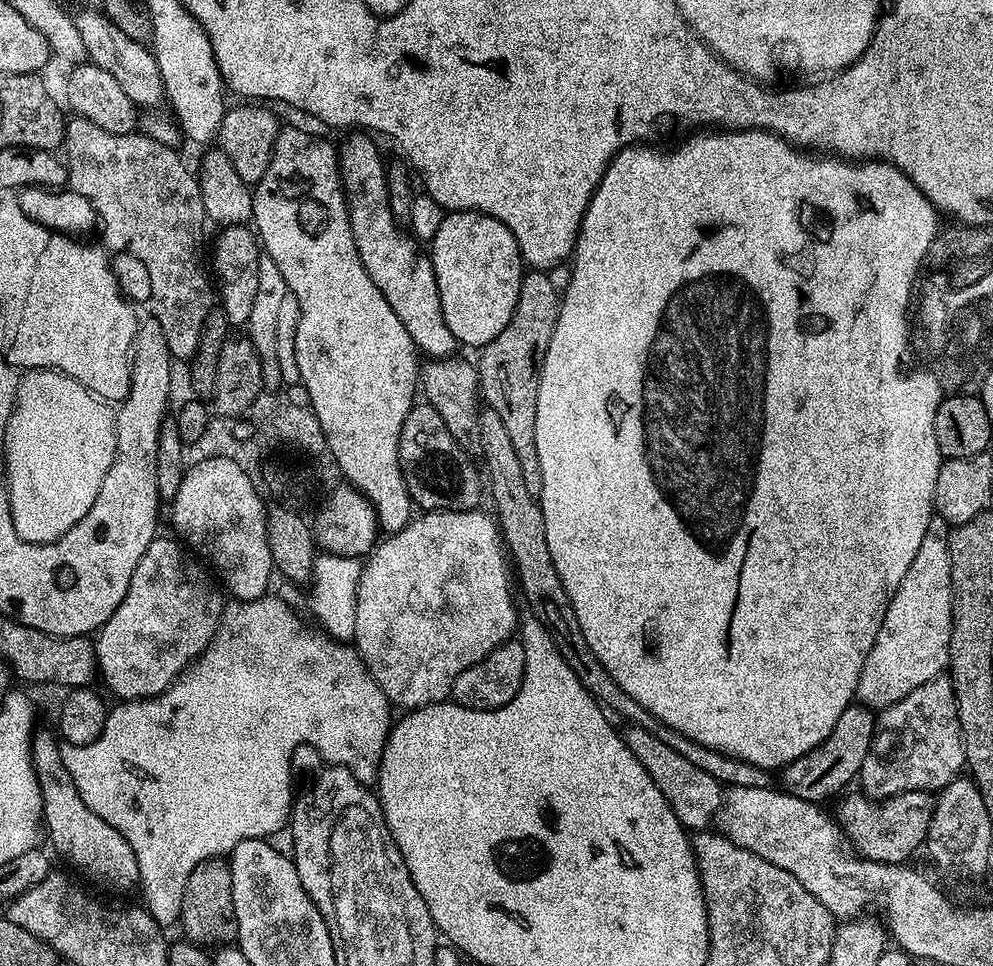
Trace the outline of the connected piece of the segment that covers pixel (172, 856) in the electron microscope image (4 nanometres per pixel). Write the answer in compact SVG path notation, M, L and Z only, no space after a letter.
M265 594L256 600L241 600L239 602L232 602L223 609L220 616L220 622L216 628L216 632L209 641L207 648L193 660L185 670L173 680L164 692L159 696L149 696L148 699L136 699L131 702L120 702L116 705L117 708L107 713L104 718L104 729L101 730L100 736L94 738L94 742L89 744L69 744L63 749L62 759L64 762L64 769L70 774L72 785L78 790L78 794L82 798L82 802L86 802L86 806L90 810L94 810L94 814L98 814L98 818L102 818L102 822L106 822L110 826L114 826L114 830L118 830L118 834L122 834L122 838L126 838L126 842L130 844L130 850L134 850L134 858L138 862L138 870L140 871L140 878L138 881L138 888L144 891L143 903L146 905L149 914L155 918L157 924L161 929L168 930L171 924L175 925L180 918L180 911L182 910L182 894L186 890L186 878L190 878L190 870L194 870L194 866L198 866L204 860L211 860L213 858L223 857L225 854L231 853L232 848L242 840L259 840L261 838L271 837L271 832L276 832L280 827L287 825L290 820L290 813L294 807L292 801L292 751L295 750L299 744L309 744L312 748L317 748L320 752L328 752L327 763L332 766L339 766L341 768L351 768L354 778L365 786L375 785L377 778L380 777L380 759L382 758L382 750L384 749L385 737L380 736L380 732L376 728L387 729L393 723L394 713L393 705L388 703L386 694L380 689L378 684L374 682L374 678L368 672L364 661L360 659L360 653L356 651L351 643L341 642L339 639L333 638L327 631L319 630L320 632L300 632L300 624L292 617L292 612L280 600L275 600L272 594Z

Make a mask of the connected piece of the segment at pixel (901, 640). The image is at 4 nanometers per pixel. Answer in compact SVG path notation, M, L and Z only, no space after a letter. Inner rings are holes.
M938 514L933 515L928 521L926 536L922 538L924 548L918 546L918 552L928 552L928 556L914 554L910 570L906 570L906 576L888 603L882 626L862 666L856 687L859 703L873 710L898 702L910 694L910 690L930 682L945 671L952 629L949 531L948 521ZM932 572L936 572L936 576L932 576Z

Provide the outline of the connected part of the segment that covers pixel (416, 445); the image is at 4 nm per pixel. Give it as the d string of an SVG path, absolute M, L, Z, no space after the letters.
M427 402L413 403L402 422L400 431L400 469L413 505L420 507L421 504L421 509L434 512L470 512L479 509L482 476L478 468L476 473L475 466L468 460L471 460L469 453L460 448L458 442L454 442L450 430L446 430L446 422L442 422L442 414L438 414L438 410L434 410L434 406L430 406Z

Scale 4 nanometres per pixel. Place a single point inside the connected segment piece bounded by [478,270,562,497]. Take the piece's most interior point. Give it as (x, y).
(509, 367)

